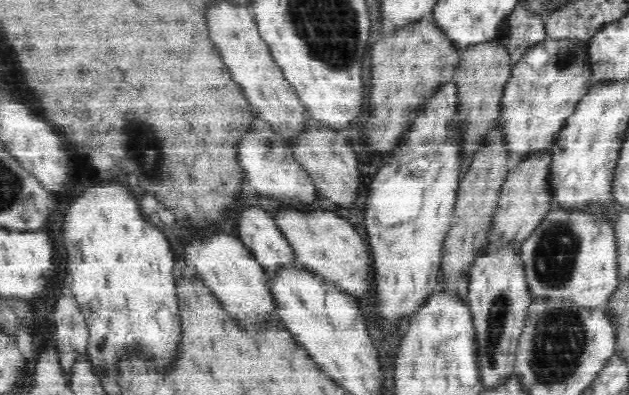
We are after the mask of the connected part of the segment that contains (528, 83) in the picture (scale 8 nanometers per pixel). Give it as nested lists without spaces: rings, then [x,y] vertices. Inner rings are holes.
[[[547,34],[542,40],[526,48],[526,52],[513,64],[512,76],[506,83],[501,100],[504,110],[500,111],[508,132],[512,160],[518,161],[531,149],[547,148],[574,112],[578,101],[593,84],[593,67],[590,60],[589,41],[578,40],[575,36],[552,36]]]

